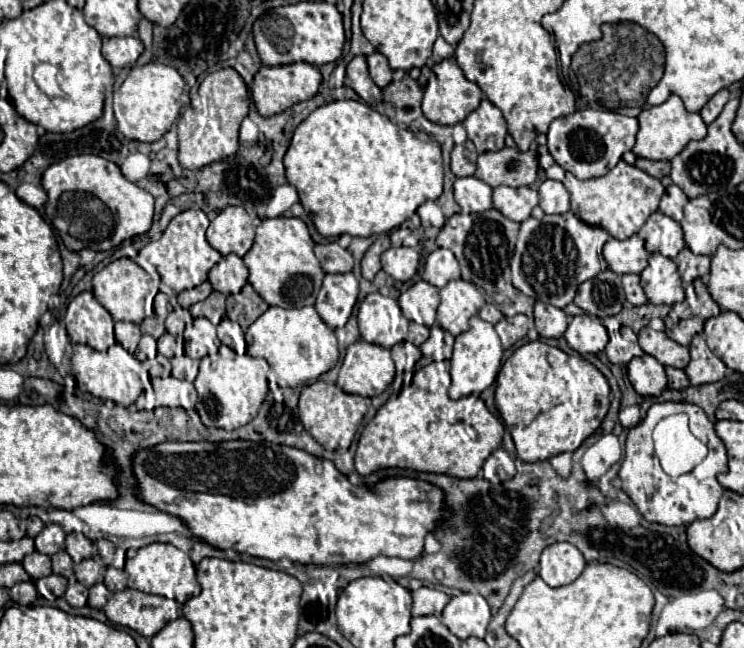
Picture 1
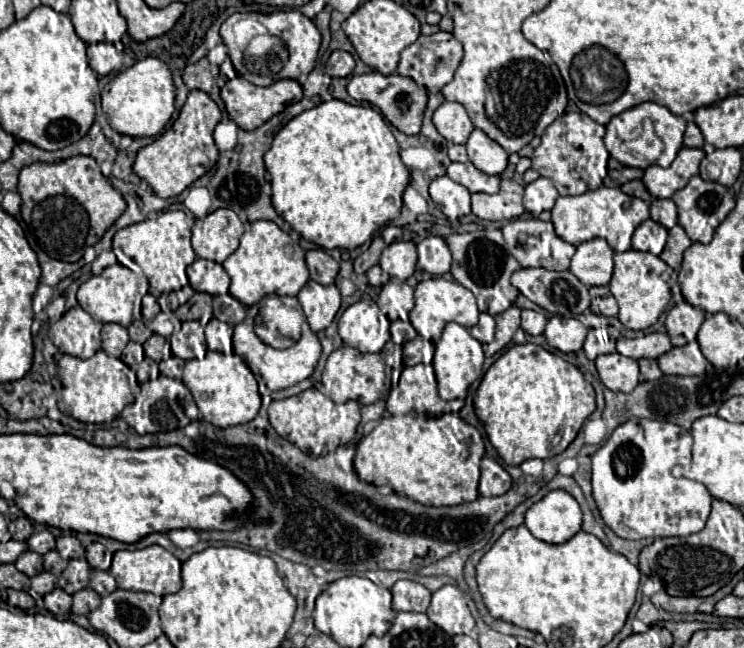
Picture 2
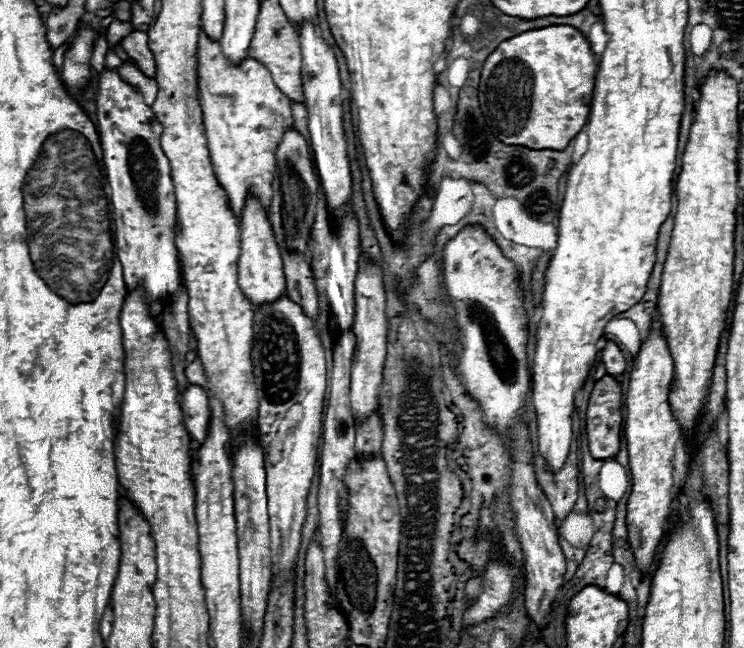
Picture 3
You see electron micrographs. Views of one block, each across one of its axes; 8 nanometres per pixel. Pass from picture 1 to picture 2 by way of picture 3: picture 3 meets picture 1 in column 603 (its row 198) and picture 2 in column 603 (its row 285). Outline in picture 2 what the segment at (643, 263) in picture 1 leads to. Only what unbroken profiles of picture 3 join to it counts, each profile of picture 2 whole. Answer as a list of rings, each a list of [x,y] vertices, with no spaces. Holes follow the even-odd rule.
[[[594,238],[576,248],[570,272],[586,286],[606,286],[614,274],[614,250],[604,238]]]

